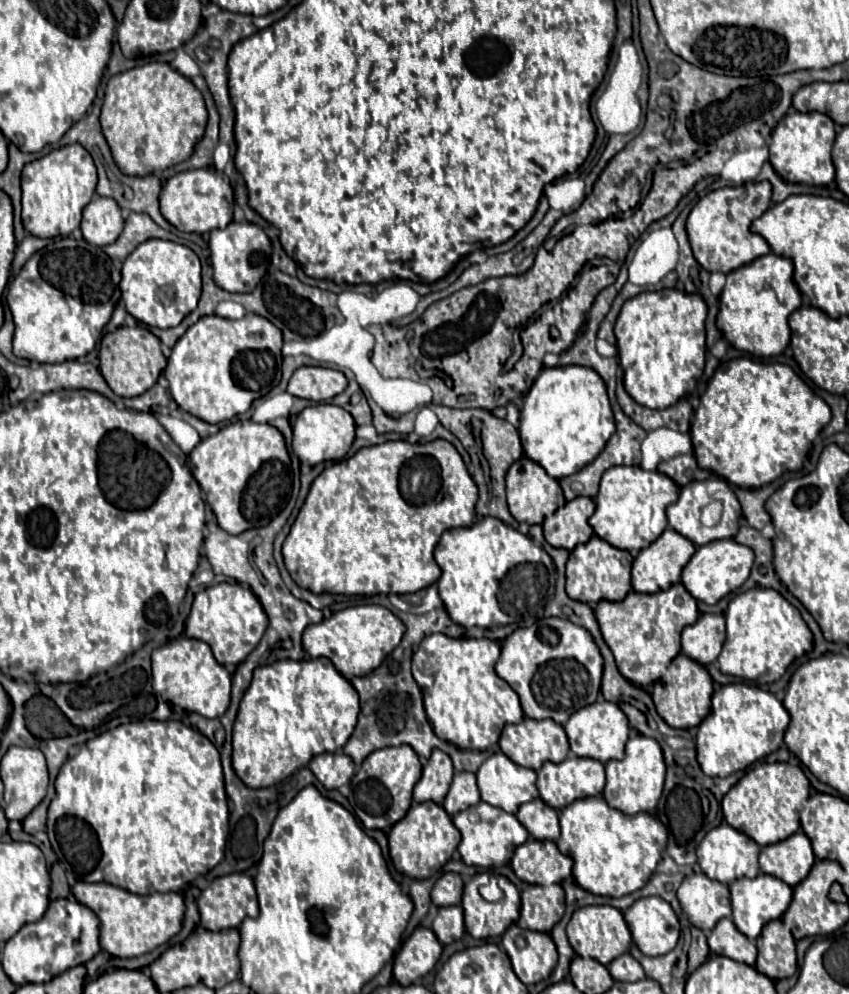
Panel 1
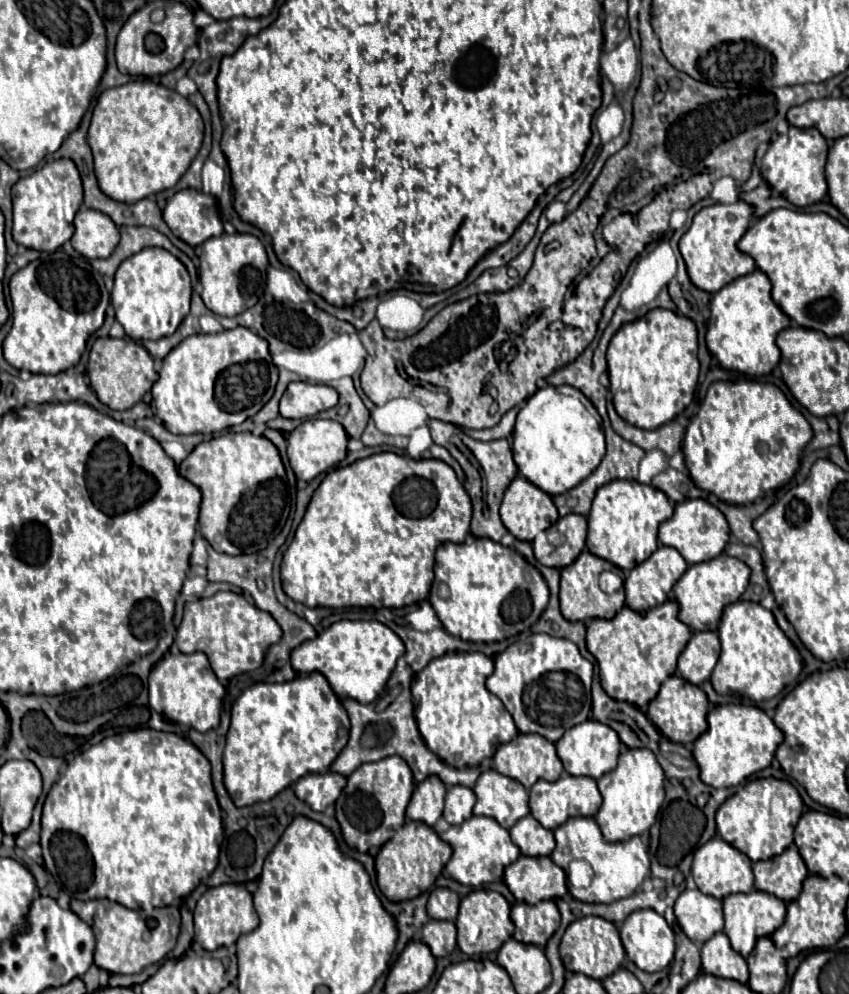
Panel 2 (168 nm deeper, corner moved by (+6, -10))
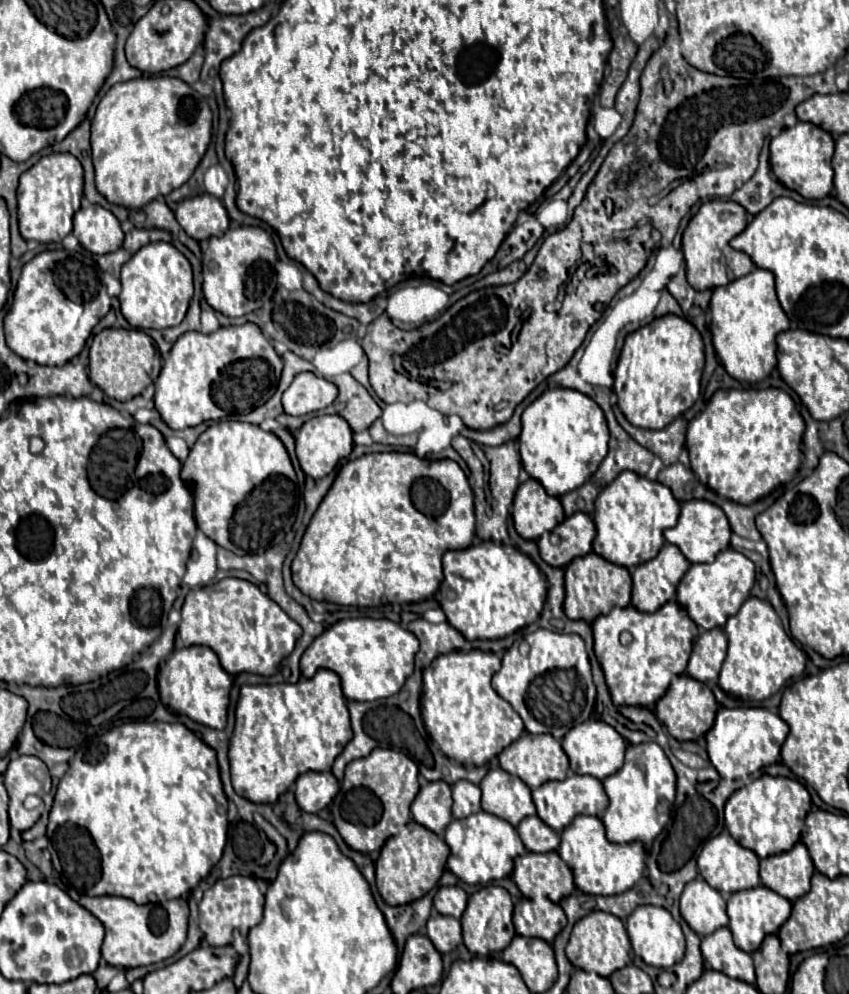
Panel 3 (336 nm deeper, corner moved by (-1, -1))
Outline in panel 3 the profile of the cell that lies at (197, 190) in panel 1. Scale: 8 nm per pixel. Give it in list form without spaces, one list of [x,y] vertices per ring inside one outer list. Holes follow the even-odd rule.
[[[211,194],[183,200],[175,210],[175,218],[185,234],[197,242],[209,240],[215,234],[225,234],[229,228],[229,216],[223,202]]]

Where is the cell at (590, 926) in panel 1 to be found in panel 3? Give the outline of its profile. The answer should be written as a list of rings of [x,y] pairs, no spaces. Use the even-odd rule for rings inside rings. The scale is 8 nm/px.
[[[601,910],[587,914],[573,926],[573,932],[567,944],[567,958],[575,968],[595,972],[605,978],[611,976],[615,970],[621,970],[631,960],[631,942],[623,922],[617,916]]]

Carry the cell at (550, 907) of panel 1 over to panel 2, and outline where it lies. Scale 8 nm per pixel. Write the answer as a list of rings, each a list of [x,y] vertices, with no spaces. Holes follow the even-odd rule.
[[[540,901],[536,905],[516,903],[512,907],[512,921],[516,925],[516,941],[544,947],[560,925],[560,911],[554,901]]]

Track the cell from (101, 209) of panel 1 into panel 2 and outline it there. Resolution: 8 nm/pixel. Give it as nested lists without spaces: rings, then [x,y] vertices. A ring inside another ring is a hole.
[[[82,207],[74,217],[74,227],[76,231],[70,239],[72,247],[88,259],[108,257],[118,245],[118,227],[100,211]]]

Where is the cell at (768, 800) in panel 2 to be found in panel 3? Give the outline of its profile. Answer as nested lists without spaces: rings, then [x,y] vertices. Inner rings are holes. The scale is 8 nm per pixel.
[[[763,774],[755,782],[739,788],[724,807],[725,827],[731,836],[743,846],[753,850],[759,858],[775,856],[791,850],[801,842],[801,832],[805,828],[807,812],[817,808],[813,805],[807,788],[799,780],[767,776]]]

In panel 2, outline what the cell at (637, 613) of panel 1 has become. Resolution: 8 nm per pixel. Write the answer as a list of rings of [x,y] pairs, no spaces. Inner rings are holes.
[[[666,601],[644,613],[622,607],[612,619],[592,619],[588,623],[588,651],[598,659],[600,683],[610,697],[646,711],[662,681],[676,671],[676,659],[692,637],[690,627],[680,621],[678,613],[678,603]]]

